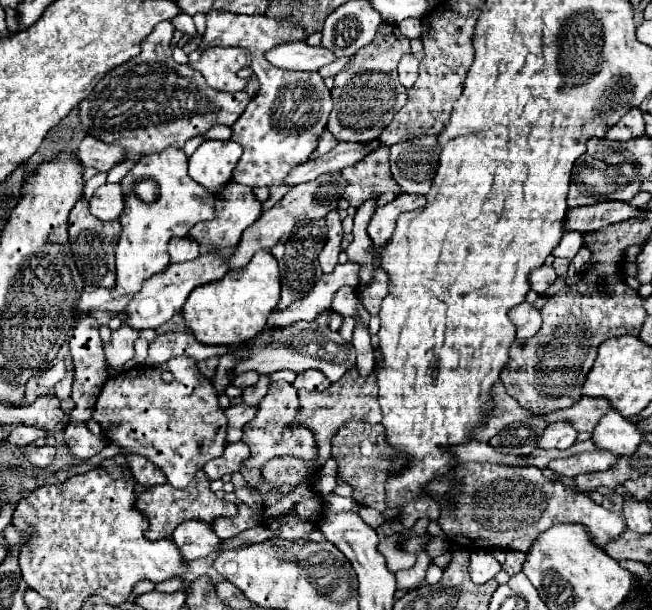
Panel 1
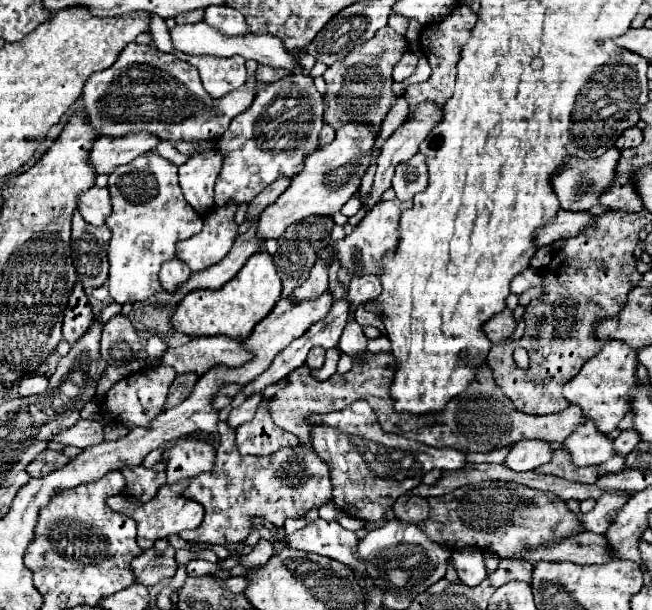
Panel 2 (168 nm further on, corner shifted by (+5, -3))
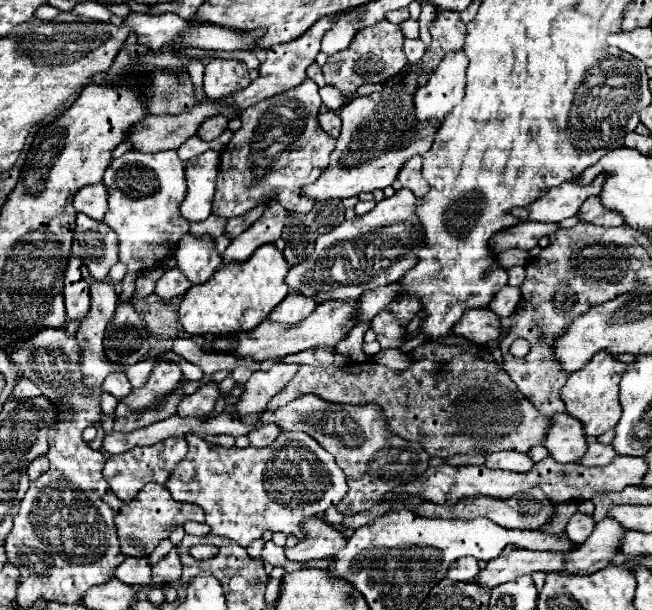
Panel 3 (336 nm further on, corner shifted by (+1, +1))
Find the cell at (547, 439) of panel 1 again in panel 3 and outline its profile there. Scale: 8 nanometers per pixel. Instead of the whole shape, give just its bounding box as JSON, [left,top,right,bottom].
[484,450,534,472]

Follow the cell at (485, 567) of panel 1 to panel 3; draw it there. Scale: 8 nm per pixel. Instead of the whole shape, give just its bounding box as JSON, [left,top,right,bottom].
[448,556,480,582]

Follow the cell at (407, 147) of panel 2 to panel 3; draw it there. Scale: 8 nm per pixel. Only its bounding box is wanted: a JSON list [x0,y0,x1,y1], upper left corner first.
[414,52,466,120]

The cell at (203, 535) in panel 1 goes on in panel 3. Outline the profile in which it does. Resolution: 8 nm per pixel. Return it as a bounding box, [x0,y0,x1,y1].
[114,558,152,584]

